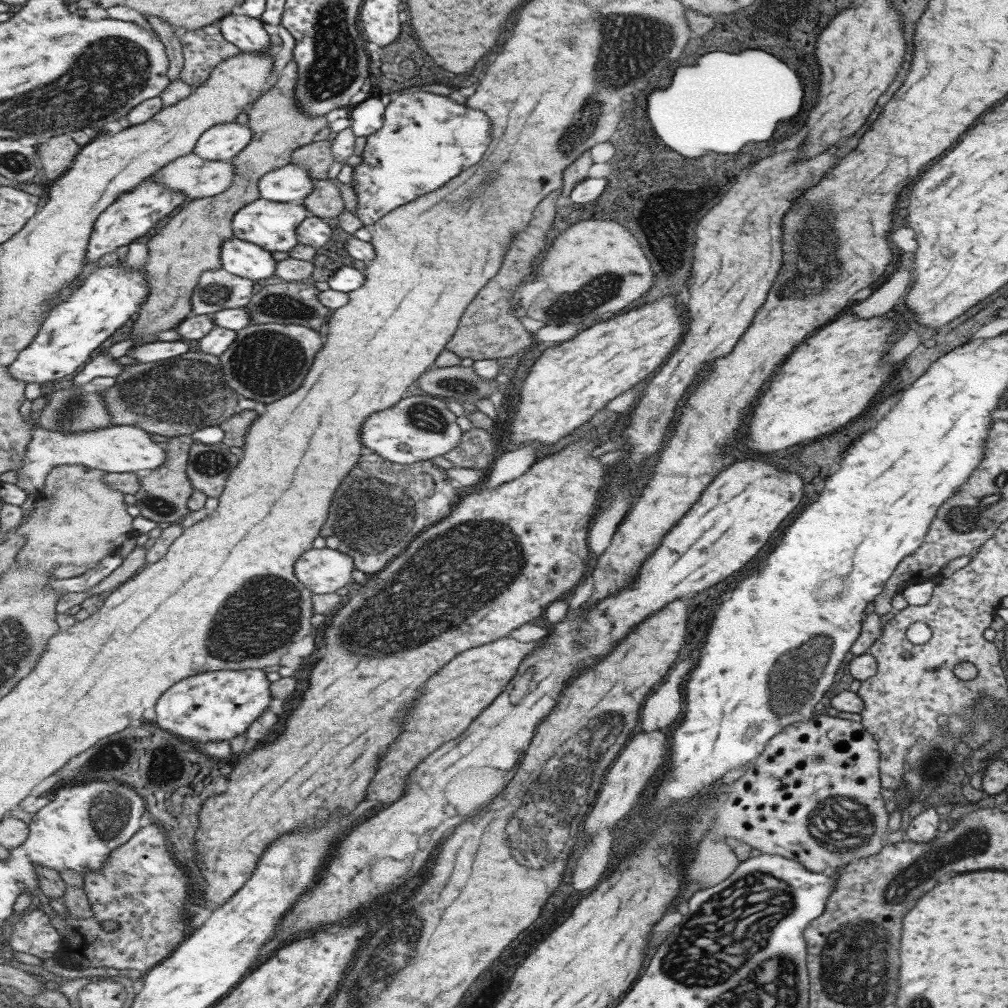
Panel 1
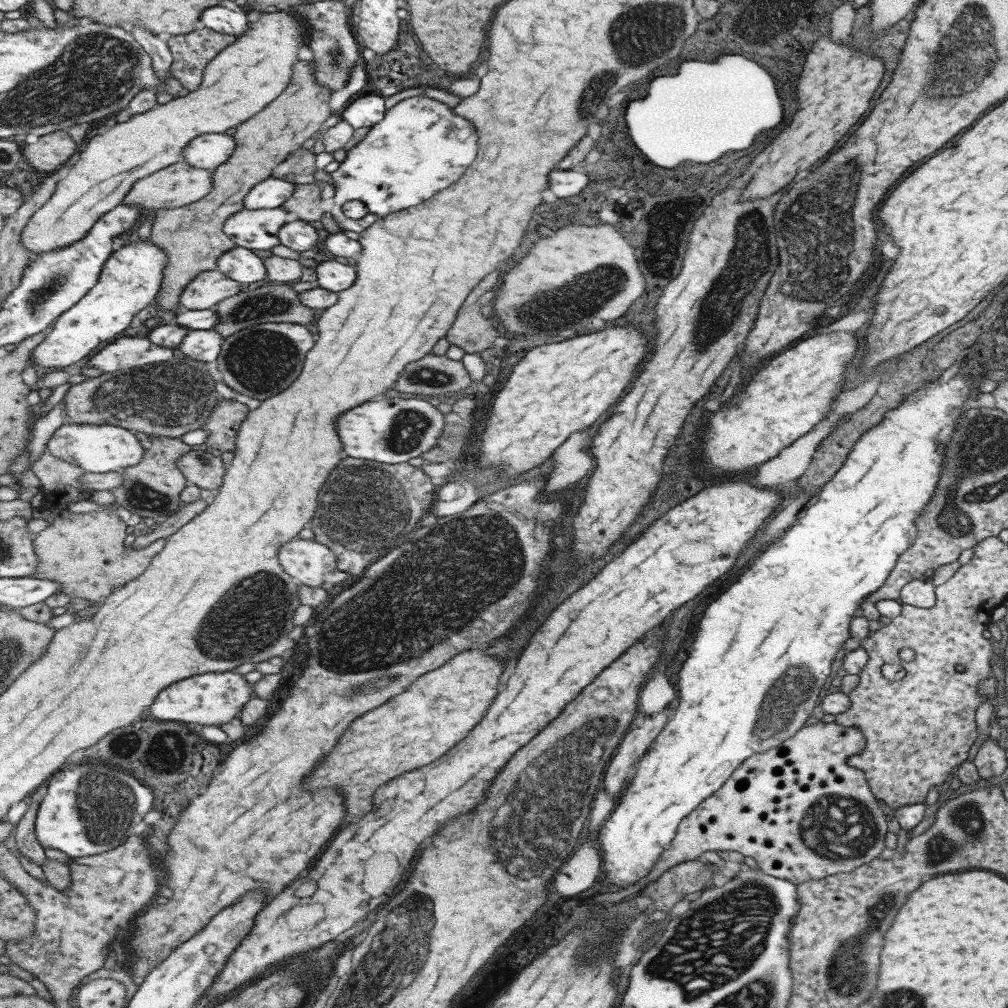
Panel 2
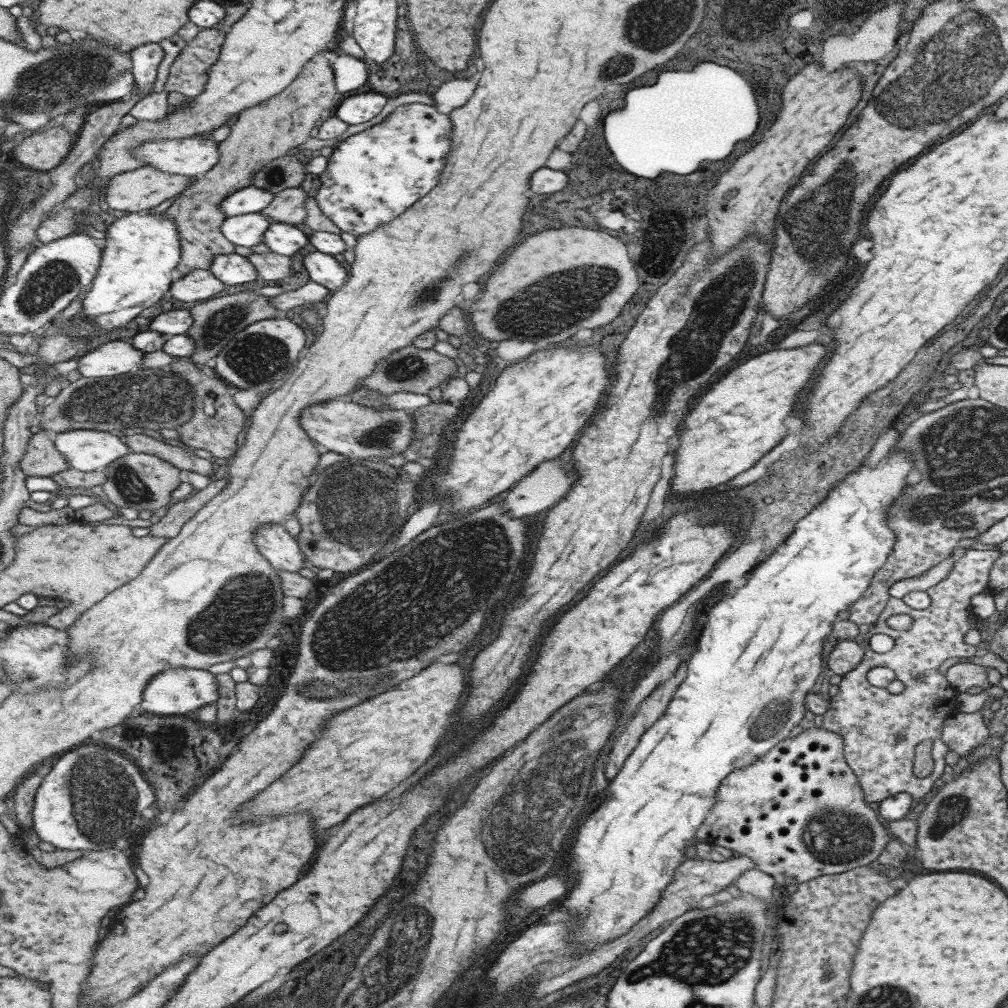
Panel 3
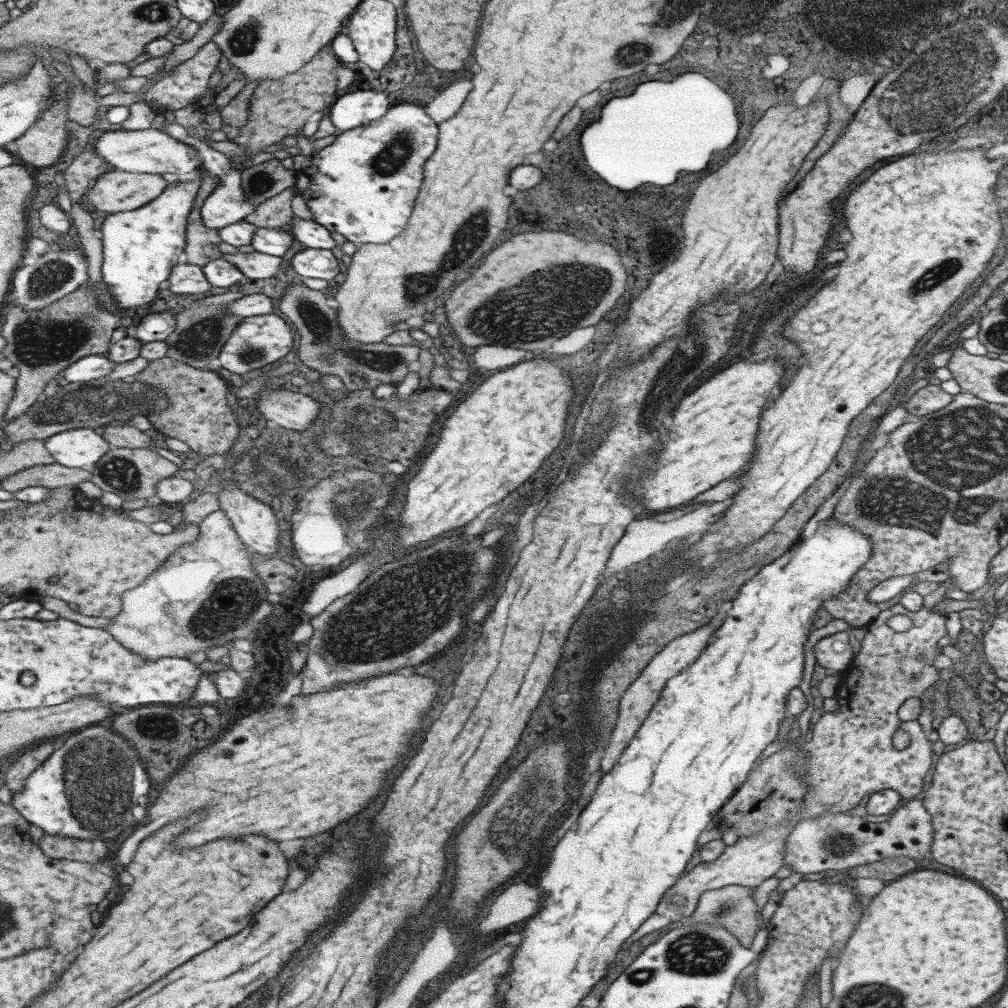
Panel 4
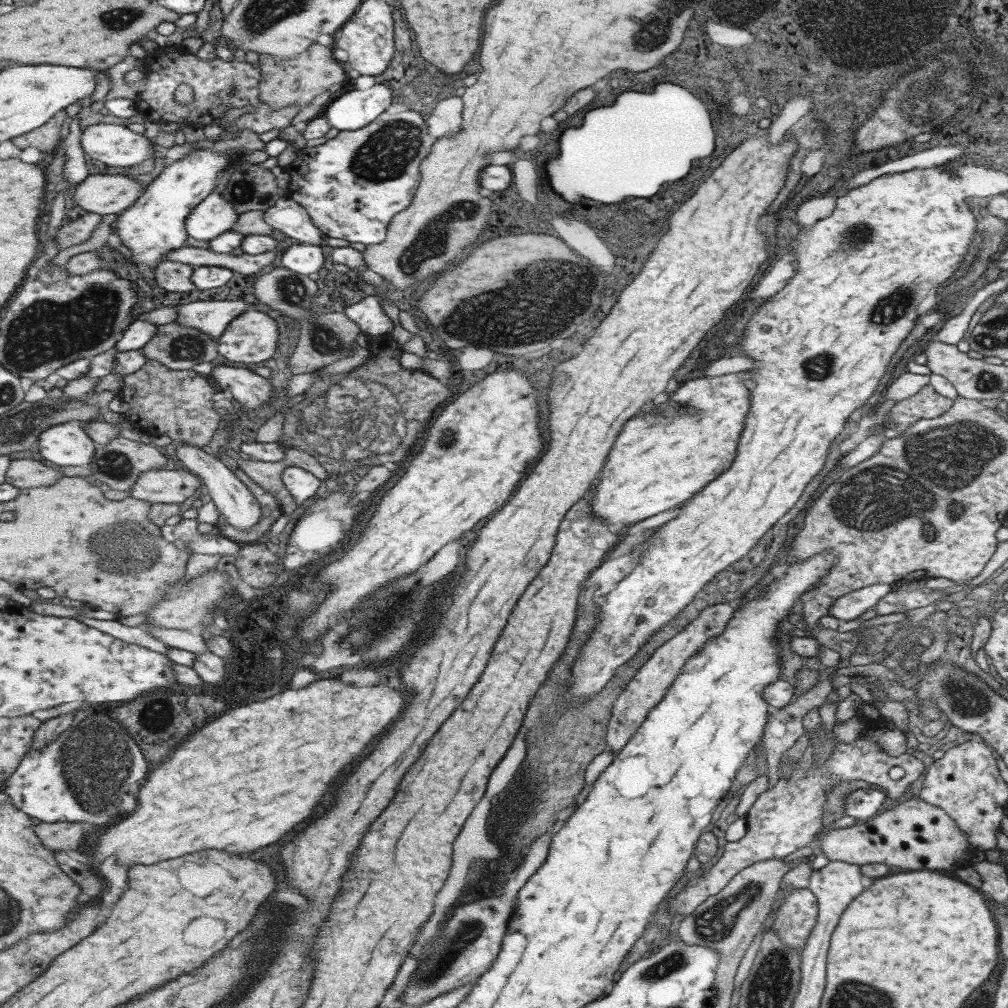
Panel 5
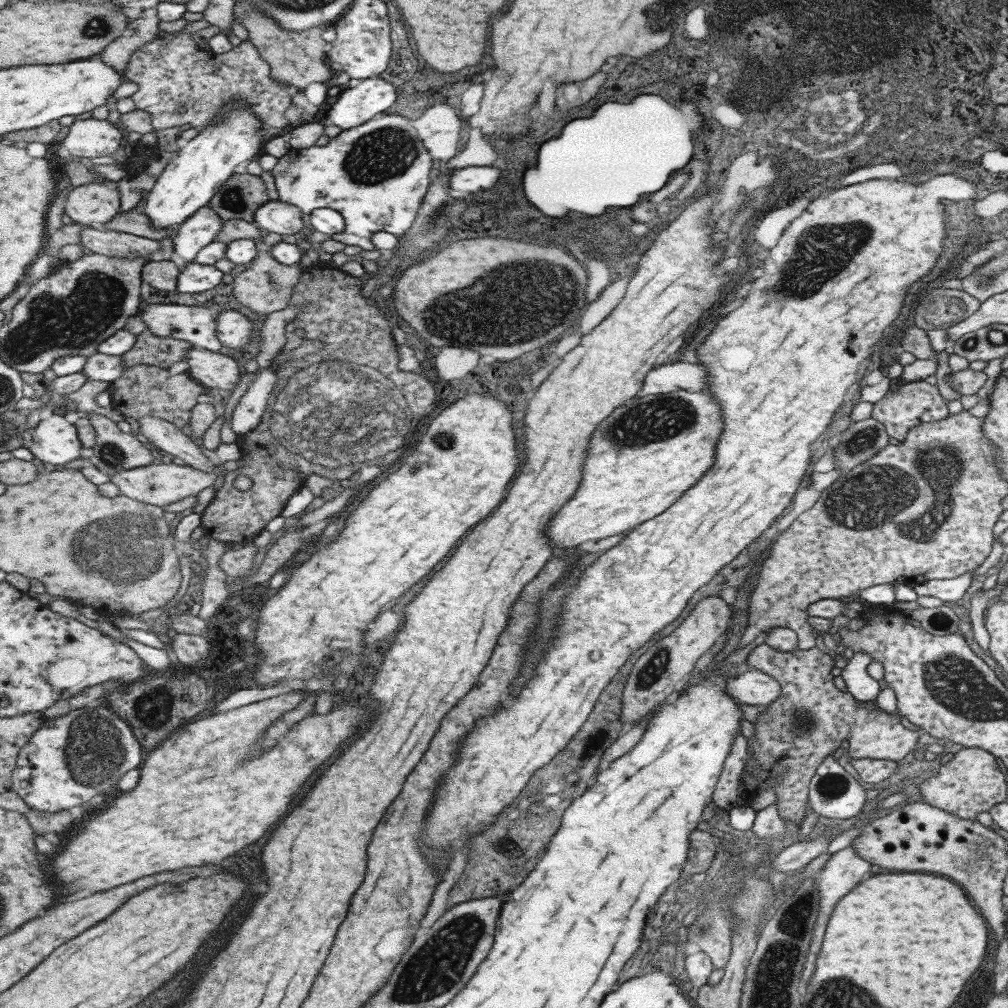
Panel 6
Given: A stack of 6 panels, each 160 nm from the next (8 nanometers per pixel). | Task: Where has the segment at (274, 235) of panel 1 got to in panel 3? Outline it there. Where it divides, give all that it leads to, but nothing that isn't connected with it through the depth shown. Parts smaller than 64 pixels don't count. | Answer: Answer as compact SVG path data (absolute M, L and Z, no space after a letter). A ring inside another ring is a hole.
M260 213L227 217L222 224L224 235L237 246L251 248L255 244L264 242L264 232L273 224L274 220Z

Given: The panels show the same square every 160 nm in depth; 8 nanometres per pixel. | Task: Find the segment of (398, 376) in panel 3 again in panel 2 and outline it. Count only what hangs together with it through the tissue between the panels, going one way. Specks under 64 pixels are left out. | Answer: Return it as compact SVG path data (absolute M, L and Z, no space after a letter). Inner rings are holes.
M429 353L421 360L410 362L401 372L399 380L394 384L394 392L405 392L405 394L415 394L424 396L441 395L448 396L451 392L457 390L465 390L467 386L471 386L471 376L465 368L465 364L461 361L451 360L446 355L438 356Z

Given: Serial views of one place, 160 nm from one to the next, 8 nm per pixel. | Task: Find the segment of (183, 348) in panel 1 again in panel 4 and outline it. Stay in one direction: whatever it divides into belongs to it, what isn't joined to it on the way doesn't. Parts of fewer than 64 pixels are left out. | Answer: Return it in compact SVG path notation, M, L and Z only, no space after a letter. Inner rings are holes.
M108 352L92 354L77 360L66 368L63 377L69 383L94 381L113 372L116 362L108 357Z

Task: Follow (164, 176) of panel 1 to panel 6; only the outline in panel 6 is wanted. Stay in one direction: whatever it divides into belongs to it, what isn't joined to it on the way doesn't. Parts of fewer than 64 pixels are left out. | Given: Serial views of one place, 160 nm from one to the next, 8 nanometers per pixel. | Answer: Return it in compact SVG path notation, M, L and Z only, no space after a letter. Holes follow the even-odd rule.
M102 182L75 187L66 200L68 221L91 227L111 222L119 208L121 208L119 189Z

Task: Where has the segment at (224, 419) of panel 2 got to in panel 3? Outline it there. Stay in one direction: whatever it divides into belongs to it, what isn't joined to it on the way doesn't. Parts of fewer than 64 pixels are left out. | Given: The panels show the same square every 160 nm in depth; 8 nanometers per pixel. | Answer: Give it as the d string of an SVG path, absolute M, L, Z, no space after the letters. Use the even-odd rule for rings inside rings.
M176 357L175 360L166 368L173 373L183 377L187 382L192 384L192 393L195 395L194 413L189 422L176 428L180 440L187 446L193 448L202 448L213 454L217 462L221 462L233 456L237 452L237 442L241 439L249 424L250 414L241 410L237 402L233 400L233 395L227 392L226 381L221 377L210 376L209 373L201 372L196 362L191 357ZM210 396L214 399L214 409L216 413L213 416L207 416L203 410L203 400Z

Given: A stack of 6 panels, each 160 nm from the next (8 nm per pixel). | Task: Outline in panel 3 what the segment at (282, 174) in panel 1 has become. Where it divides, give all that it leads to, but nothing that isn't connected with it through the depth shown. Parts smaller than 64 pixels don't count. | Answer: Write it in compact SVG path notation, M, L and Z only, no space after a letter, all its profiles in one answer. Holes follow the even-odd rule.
M254 184L230 194L221 204L221 211L229 217L261 213L276 200L276 194Z

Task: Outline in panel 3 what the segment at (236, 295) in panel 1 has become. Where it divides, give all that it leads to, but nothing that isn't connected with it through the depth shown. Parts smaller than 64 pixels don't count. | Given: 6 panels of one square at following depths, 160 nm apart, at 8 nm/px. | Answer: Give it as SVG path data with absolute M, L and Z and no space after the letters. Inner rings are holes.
M197 269L183 277L178 277L170 288L175 299L192 304L211 300L223 290L225 283L207 269Z

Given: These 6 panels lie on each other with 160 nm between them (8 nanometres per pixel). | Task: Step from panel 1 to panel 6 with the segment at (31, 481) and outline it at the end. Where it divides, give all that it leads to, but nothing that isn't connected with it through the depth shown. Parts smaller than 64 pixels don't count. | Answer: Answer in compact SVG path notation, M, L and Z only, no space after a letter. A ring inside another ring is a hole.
M51 414L48 419L39 420L33 428L32 442L29 450L38 463L48 462L57 467L67 467L67 463L76 458L81 458L82 442L78 437L78 428L75 424L70 424L59 414Z

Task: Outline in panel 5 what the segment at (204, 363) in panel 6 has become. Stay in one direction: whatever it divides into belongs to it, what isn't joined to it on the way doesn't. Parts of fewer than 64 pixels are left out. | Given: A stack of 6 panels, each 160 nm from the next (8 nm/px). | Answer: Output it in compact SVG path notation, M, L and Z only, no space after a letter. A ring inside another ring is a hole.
M217 365L209 374L219 390L227 390L245 409L261 408L275 398L271 382L243 366Z

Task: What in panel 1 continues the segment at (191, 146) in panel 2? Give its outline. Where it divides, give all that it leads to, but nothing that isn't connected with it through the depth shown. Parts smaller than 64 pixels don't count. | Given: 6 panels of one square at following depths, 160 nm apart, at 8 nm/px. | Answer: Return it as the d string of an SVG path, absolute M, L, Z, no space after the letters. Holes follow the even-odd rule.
M237 122L221 124L205 132L198 140L194 153L205 160L231 161L253 138L253 131L248 124Z

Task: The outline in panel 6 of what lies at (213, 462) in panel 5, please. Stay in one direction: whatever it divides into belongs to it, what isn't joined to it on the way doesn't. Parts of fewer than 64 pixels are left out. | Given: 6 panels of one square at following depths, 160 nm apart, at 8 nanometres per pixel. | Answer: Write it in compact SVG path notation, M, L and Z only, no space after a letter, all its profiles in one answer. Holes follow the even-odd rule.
M153 415L141 417L137 421L140 434L146 437L151 445L203 472L212 473L216 469L217 465L213 465L199 451L199 444L195 443L191 436L183 434L171 421Z

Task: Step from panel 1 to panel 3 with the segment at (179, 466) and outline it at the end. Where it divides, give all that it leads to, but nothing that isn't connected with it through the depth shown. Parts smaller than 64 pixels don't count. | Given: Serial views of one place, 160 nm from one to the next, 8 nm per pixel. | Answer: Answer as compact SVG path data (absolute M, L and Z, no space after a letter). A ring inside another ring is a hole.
M129 453L114 460L105 470L107 480L99 491L104 491L108 500L116 506L140 510L157 510L169 504L172 492L184 481L182 470L159 456L145 453Z

